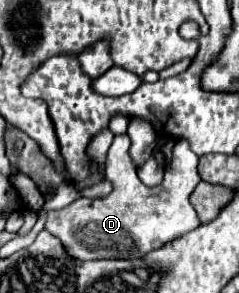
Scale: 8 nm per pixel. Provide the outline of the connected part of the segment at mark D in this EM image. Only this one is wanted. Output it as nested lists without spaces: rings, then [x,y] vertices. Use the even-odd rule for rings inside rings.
[[[109,130],[101,132],[89,146],[95,164],[103,168],[105,178],[113,184],[113,192],[105,198],[79,198],[61,210],[49,210],[45,220],[45,230],[57,236],[67,254],[79,260],[99,260],[99,258],[135,258],[145,256],[153,250],[163,248],[171,240],[201,226],[197,214],[189,201],[193,188],[201,182],[197,164],[199,158],[189,150],[186,140],[179,140],[173,148],[173,158],[166,167],[161,186],[147,188],[135,174],[135,166],[127,154],[129,136],[115,136]],[[107,156],[107,162],[105,162]],[[129,196],[129,198],[113,198]],[[175,196],[175,198],[173,198]]]

